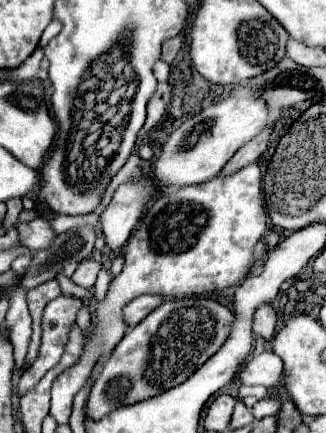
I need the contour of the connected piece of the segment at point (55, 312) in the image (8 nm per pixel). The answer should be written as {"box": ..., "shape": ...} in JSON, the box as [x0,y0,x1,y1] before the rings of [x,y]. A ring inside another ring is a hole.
{"box":[18,295,82,395],"shape":[[[62,295],[60,299],[54,299],[44,307],[42,345],[32,367],[20,377],[20,383],[18,383],[20,395],[32,389],[36,381],[40,381],[44,373],[60,361],[64,353],[64,345],[68,343],[68,331],[72,323],[76,321],[76,313],[80,311],[80,307],[82,307],[82,301],[68,295]]]}

